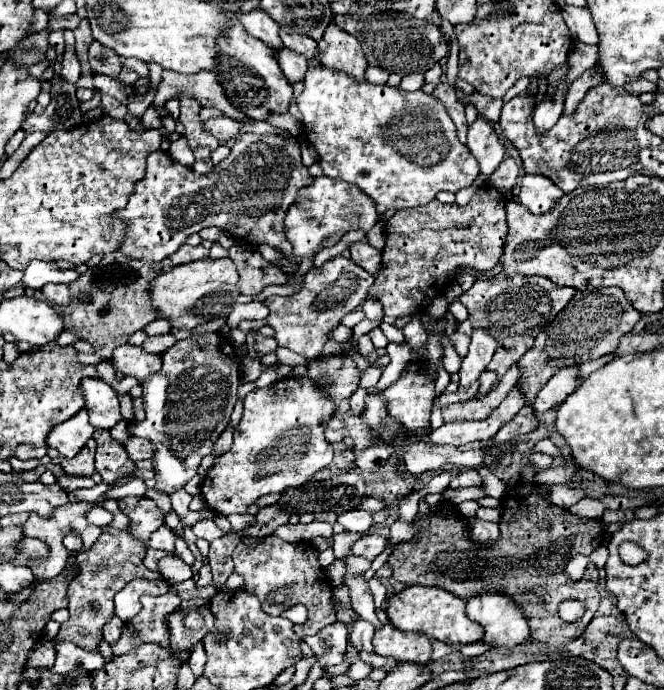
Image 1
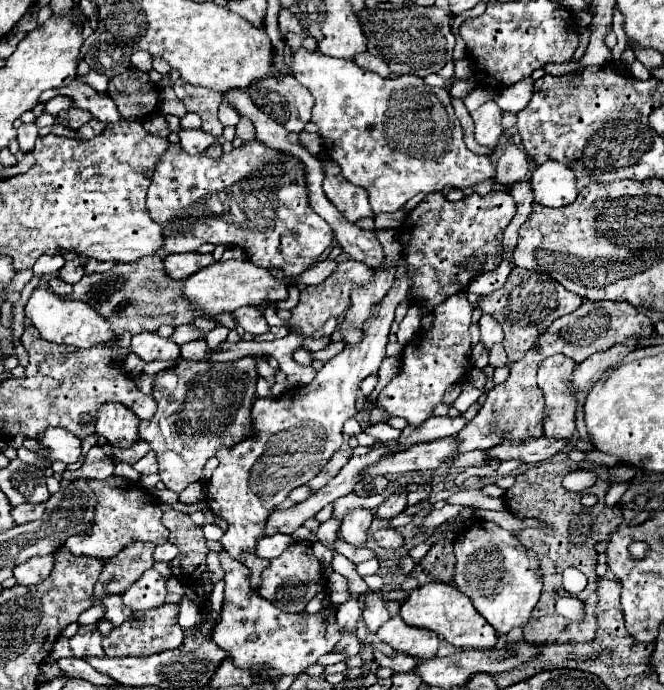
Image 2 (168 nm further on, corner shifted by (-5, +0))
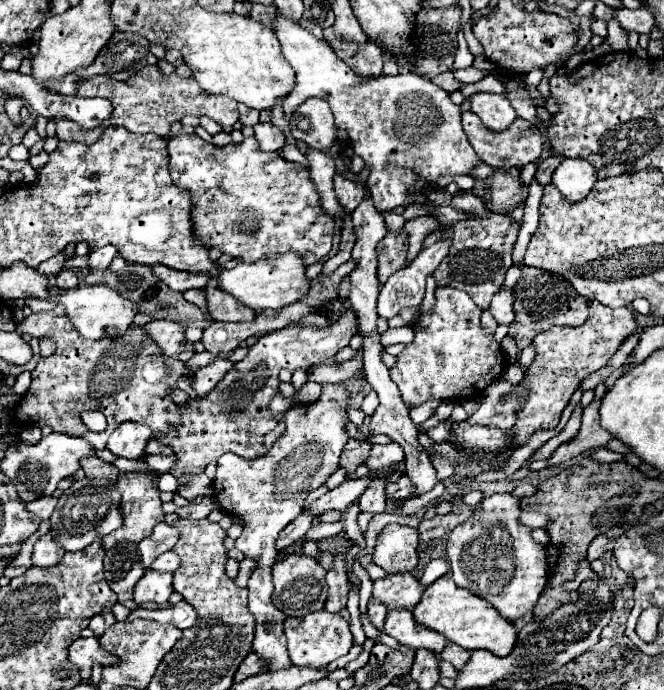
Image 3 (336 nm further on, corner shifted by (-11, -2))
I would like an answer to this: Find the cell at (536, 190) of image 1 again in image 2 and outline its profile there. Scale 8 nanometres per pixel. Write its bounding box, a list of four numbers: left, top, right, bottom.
[530,162,578,208]

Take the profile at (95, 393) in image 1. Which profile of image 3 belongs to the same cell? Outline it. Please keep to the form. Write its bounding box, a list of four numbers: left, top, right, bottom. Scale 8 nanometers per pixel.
[106,424,152,460]

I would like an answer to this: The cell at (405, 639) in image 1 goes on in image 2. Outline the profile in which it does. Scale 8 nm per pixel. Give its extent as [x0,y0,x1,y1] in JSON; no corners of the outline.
[378,616,438,660]

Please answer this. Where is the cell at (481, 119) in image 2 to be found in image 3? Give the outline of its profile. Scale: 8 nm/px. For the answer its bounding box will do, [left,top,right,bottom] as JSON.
[470,92,516,132]

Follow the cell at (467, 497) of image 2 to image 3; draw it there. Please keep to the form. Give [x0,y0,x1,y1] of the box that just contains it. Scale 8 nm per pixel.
[520,512,548,530]

